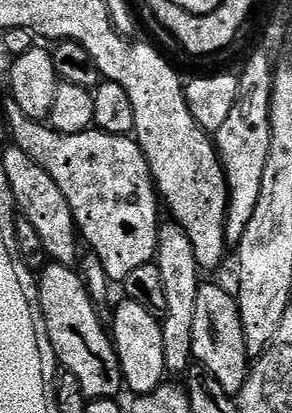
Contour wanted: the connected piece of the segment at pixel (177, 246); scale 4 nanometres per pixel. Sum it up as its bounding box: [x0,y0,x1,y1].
[154,220,202,372]

